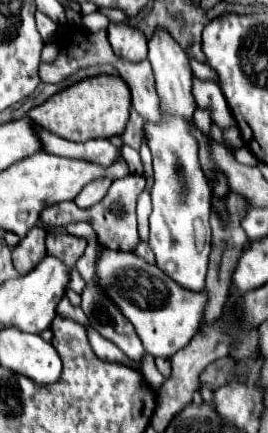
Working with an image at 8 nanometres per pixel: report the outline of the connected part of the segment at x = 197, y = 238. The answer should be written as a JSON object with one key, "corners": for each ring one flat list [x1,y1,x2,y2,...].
{"corners":[[158,27,148,41,148,59,154,69,156,89,164,111,164,119,160,123,144,123,154,157,148,245,156,255,156,265,168,277,172,277,184,289,202,291,208,255,212,249,212,231,208,223,212,187,200,169,196,139,188,133,188,121,192,121,192,113,196,109,196,101,192,97,192,69,188,65,188,55,164,27]]}

